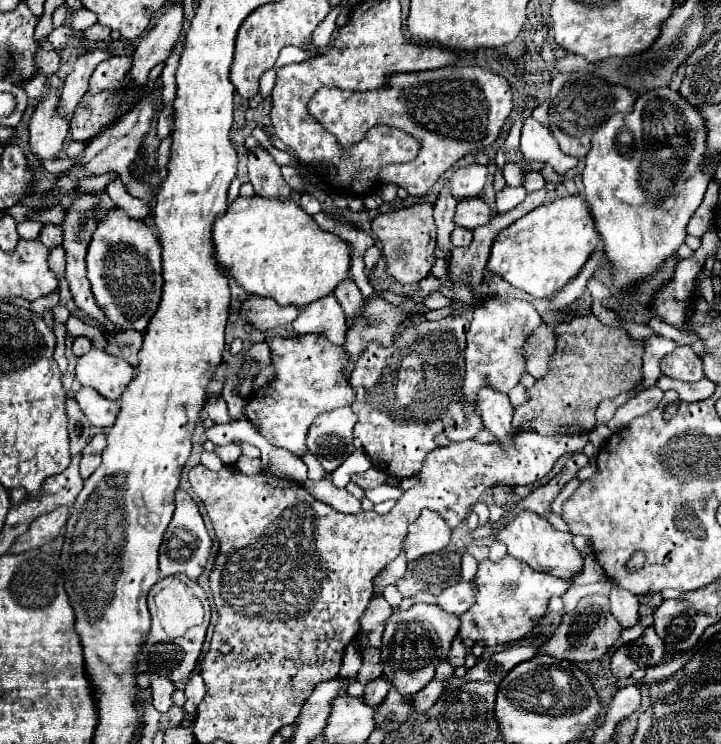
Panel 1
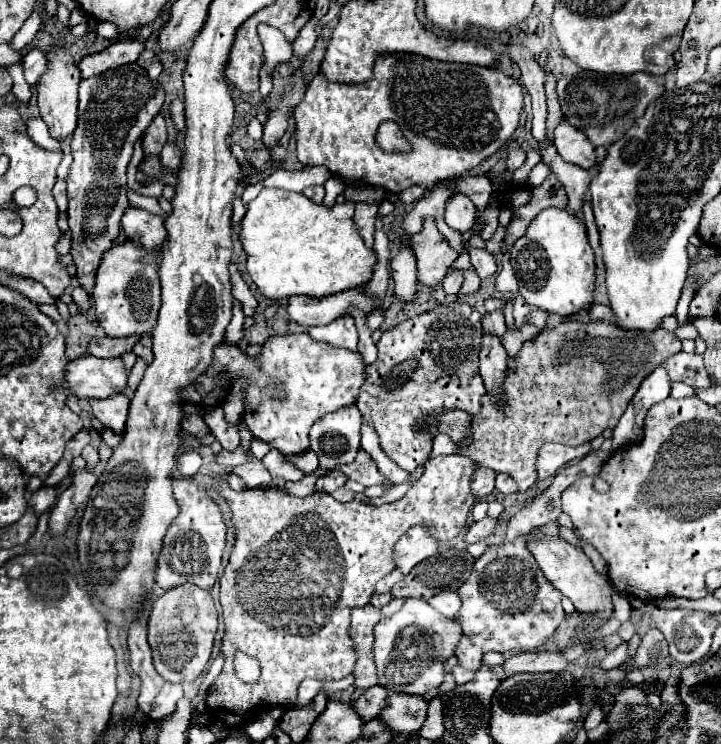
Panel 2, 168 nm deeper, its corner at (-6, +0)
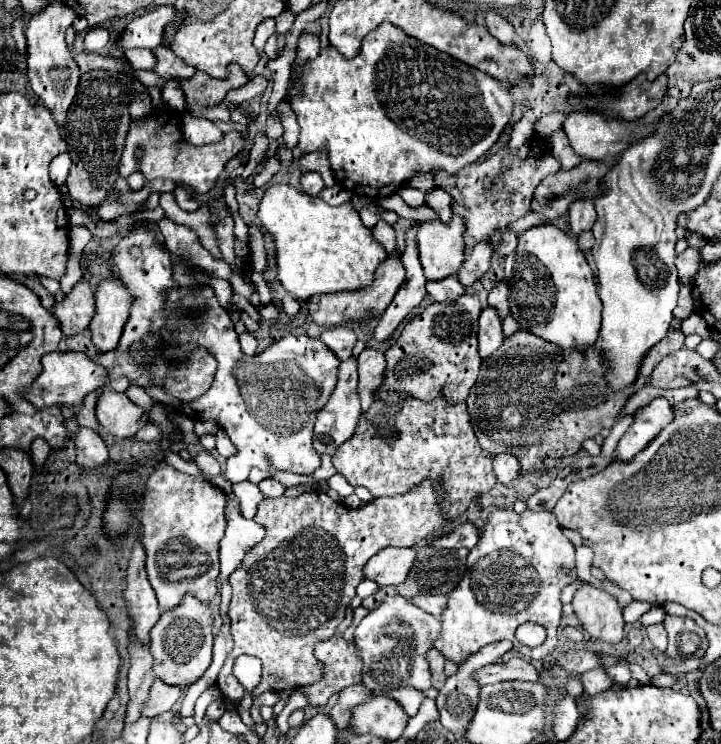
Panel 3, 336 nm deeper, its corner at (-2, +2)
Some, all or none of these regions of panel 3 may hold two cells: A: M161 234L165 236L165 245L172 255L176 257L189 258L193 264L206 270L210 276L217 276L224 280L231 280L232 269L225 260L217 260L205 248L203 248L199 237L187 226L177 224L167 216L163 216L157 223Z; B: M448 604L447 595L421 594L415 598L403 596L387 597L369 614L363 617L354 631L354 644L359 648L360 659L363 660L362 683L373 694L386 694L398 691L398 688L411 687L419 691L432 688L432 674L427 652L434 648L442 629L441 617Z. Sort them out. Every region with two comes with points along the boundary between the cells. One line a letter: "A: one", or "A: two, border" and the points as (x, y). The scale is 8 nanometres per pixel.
A: one
B: two, border (410, 598), (413, 603), (440, 618)

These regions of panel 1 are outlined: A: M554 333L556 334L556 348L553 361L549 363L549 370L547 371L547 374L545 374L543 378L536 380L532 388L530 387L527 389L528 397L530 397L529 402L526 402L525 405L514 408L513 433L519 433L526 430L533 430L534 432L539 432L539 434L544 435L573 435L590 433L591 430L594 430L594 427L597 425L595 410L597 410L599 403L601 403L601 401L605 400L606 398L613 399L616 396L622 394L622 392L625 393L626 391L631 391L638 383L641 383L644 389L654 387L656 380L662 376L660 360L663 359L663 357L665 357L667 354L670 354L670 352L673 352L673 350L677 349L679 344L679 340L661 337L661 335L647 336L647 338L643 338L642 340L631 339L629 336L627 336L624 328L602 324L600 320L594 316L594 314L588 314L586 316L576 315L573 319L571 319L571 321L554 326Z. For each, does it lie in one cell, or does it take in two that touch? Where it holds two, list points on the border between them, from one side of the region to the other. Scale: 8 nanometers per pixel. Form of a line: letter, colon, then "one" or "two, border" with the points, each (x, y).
A: two, border (642, 340), (641, 361), (641, 382)

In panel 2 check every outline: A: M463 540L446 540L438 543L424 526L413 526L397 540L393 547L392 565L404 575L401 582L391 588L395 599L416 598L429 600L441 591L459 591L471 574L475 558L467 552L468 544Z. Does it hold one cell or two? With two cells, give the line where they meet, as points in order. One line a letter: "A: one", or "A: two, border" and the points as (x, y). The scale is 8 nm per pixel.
A: two, border (438, 543), (438, 549), (435, 553), (419, 561), (404, 575)

